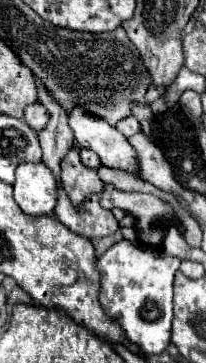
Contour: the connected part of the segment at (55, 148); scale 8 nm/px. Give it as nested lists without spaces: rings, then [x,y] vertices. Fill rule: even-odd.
[[[39,86],[39,100],[49,110],[49,122],[39,132],[39,142],[41,142],[41,148],[43,148],[43,162],[59,178],[59,174],[61,174],[59,162],[75,146],[75,140],[71,138],[73,130],[69,128],[67,112],[53,100],[53,96],[43,86]]]

